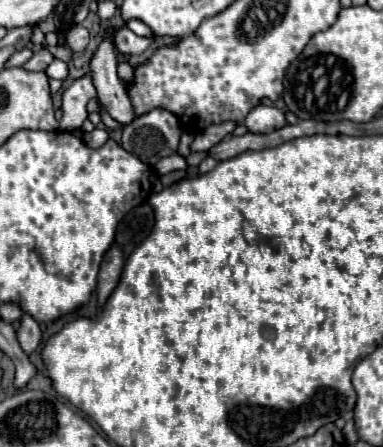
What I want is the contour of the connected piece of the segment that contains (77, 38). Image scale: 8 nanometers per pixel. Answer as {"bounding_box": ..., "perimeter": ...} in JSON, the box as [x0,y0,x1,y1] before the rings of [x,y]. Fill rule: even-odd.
{"bounding_box":[68,24,88,52],"perimeter":[[[76,24],[68,34],[68,48],[74,52],[82,52],[88,46],[88,30],[82,24]]]}

